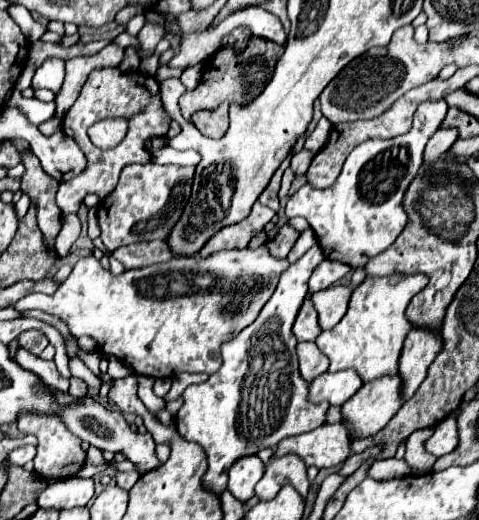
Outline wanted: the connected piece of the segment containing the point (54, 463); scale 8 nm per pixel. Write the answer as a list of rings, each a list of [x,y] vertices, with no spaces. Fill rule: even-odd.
[[[21,411],[17,417],[19,423],[19,431],[25,435],[35,435],[39,439],[37,445],[37,455],[33,459],[35,463],[35,473],[41,479],[51,479],[51,477],[71,477],[75,475],[83,463],[85,463],[85,451],[81,449],[81,439],[75,437],[59,419],[59,415],[55,413],[33,413],[33,411]]]

